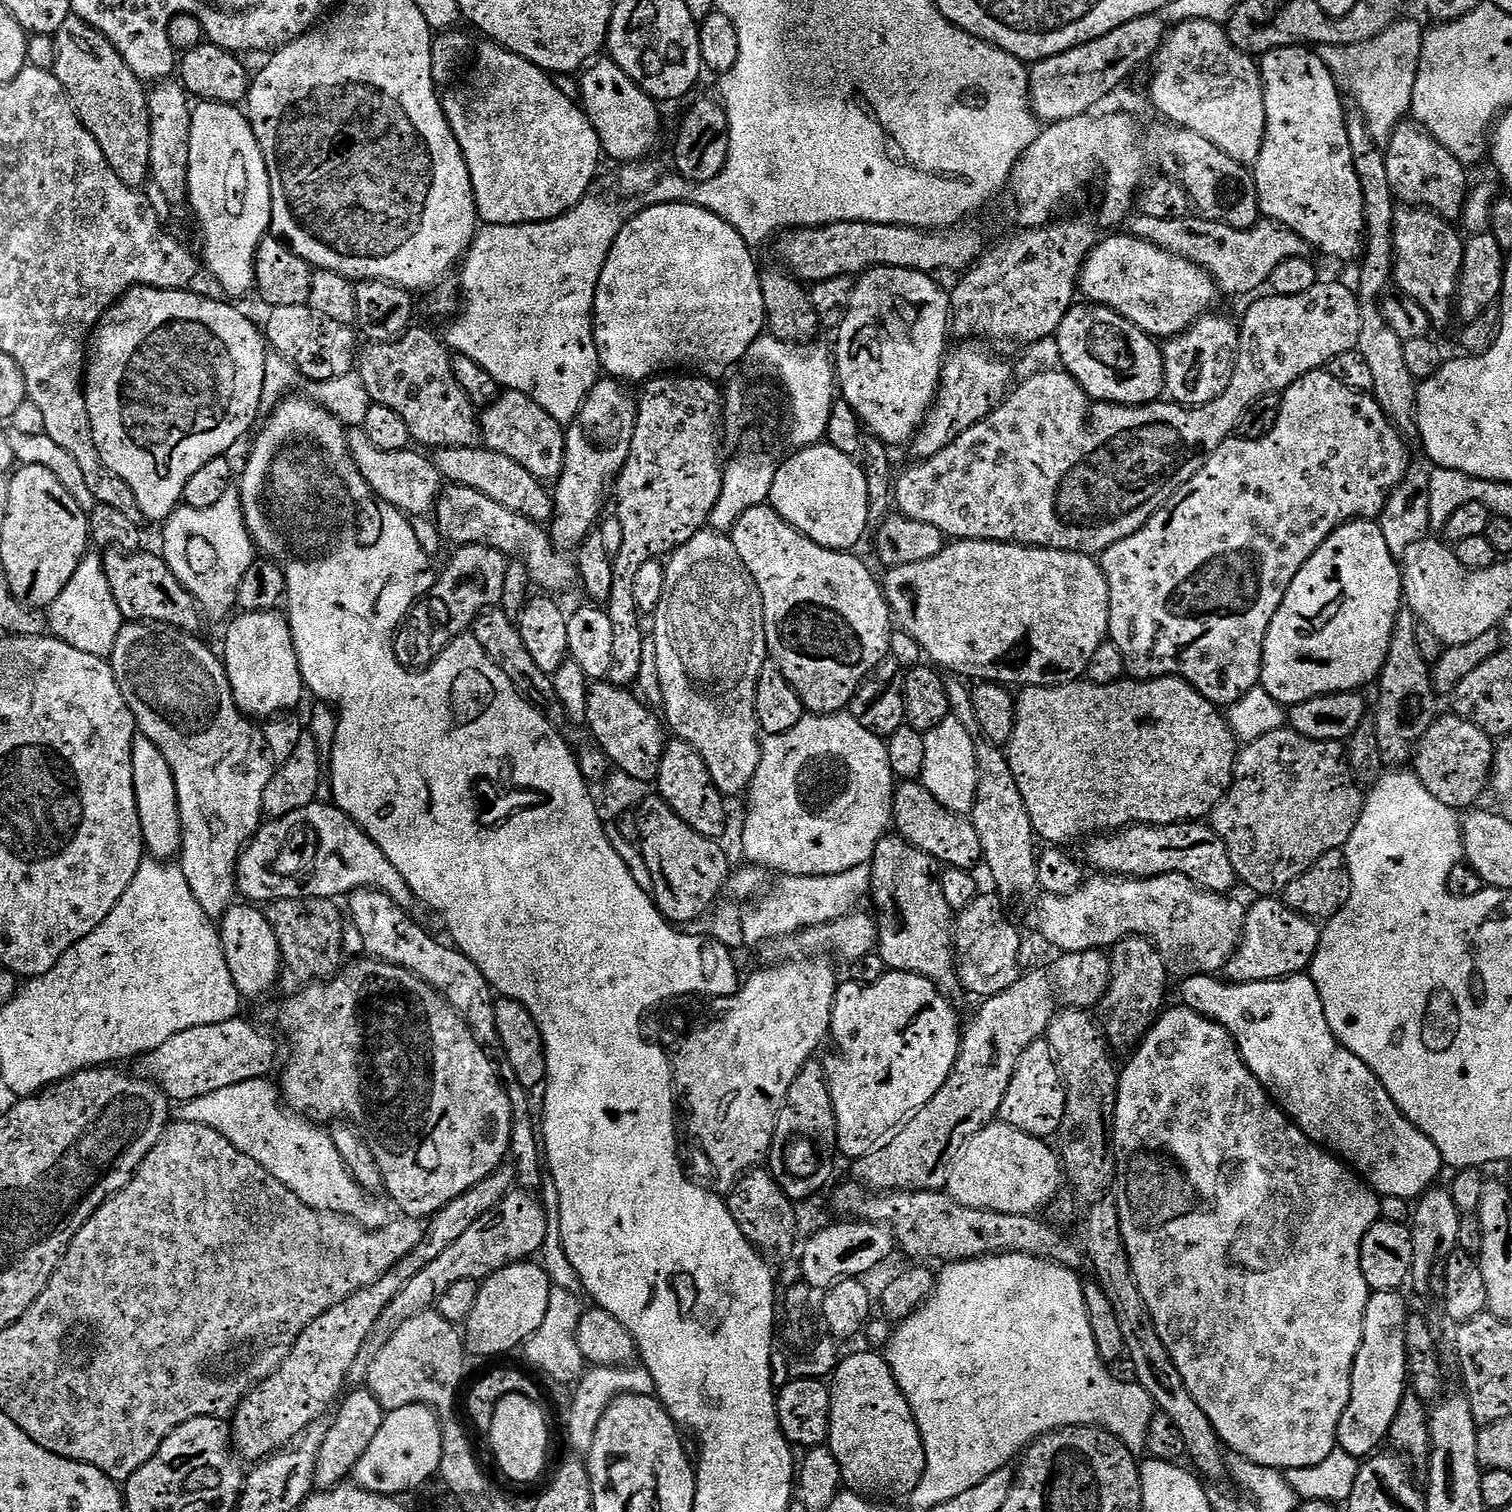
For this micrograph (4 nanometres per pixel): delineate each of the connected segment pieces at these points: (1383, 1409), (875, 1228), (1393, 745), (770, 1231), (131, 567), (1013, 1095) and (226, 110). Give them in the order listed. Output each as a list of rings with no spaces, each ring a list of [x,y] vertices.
[[[1399,1291],[1372,1292],[1364,1304],[1362,1312],[1362,1346],[1358,1346],[1358,1354],[1354,1358],[1352,1371],[1352,1397],[1338,1422],[1336,1443],[1339,1451],[1357,1458],[1367,1458],[1377,1451],[1380,1443],[1392,1431],[1392,1423],[1398,1414],[1398,1406],[1402,1406],[1402,1398],[1410,1384],[1408,1367],[1408,1347],[1406,1346],[1406,1326],[1410,1309],[1406,1301],[1400,1297]]]
[[[836,1222],[829,1228],[820,1228],[804,1244],[804,1253],[800,1256],[800,1272],[803,1283],[812,1290],[827,1290],[840,1280],[855,1280],[867,1277],[867,1272],[875,1270],[879,1264],[884,1264],[897,1251],[898,1245],[891,1232],[883,1224],[865,1224],[863,1222]]]
[[[1401,611],[1396,618],[1392,631],[1392,641],[1388,646],[1388,656],[1385,659],[1378,677],[1380,684],[1380,701],[1374,704],[1374,723],[1378,734],[1378,750],[1380,763],[1384,766],[1404,766],[1413,759],[1416,742],[1421,734],[1432,723],[1433,713],[1428,713],[1428,707],[1434,699],[1431,685],[1430,664],[1420,657],[1420,644],[1416,641],[1418,621],[1411,611]]]
[[[759,1168],[745,1173],[731,1187],[730,1192],[732,1194],[729,1194],[726,1203],[747,1240],[766,1254],[776,1252],[788,1255],[793,1250],[798,1236],[798,1216],[795,1210],[797,1207],[778,1186],[771,1171]]]
[[[147,550],[138,552],[103,553],[106,578],[110,582],[110,590],[114,594],[114,602],[118,602],[118,610],[122,610],[125,621],[142,624],[165,624],[171,628],[179,628],[182,632],[199,633],[202,609],[195,598],[174,578],[170,566],[163,555]]]
[[[1044,1038],[1035,1040],[1022,1054],[1022,1058],[1018,1058],[1006,1098],[1002,1098],[999,1119],[1031,1136],[1052,1138],[1059,1133],[1065,1110],[1066,1089],[1060,1081],[1060,1071],[1056,1068],[1048,1041]]]
[[[200,102],[192,110],[190,130],[190,166],[188,167],[188,204],[200,223],[200,236],[204,239],[202,264],[228,298],[244,296],[256,287],[256,251],[272,226],[272,191],[266,158],[247,115],[230,104]]]

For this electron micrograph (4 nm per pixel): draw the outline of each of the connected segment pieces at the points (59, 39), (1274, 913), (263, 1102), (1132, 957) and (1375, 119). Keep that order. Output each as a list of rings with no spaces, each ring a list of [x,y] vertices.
[[[75,14],[66,18],[62,26],[56,32],[56,66],[55,73],[58,82],[66,90],[66,94],[76,105],[76,112],[80,115],[80,121],[90,130],[92,137],[102,146],[102,154],[106,154],[106,162],[126,182],[126,186],[137,190],[143,189],[149,183],[152,175],[152,162],[150,160],[150,114],[148,113],[148,92],[145,85],[126,66],[122,54],[114,50],[114,46],[100,31],[86,22],[82,22]]]
[[[1256,898],[1256,900],[1251,905],[1247,905],[1245,914],[1244,914],[1244,929],[1240,935],[1240,944],[1234,950],[1234,954],[1228,960],[1227,964],[1224,965],[1222,969],[1222,976],[1225,981],[1229,984],[1249,984],[1250,982],[1266,982],[1267,980],[1284,980],[1287,976],[1294,976],[1300,973],[1303,973],[1305,970],[1311,969],[1312,959],[1314,954],[1318,950],[1320,945],[1320,934],[1322,931],[1321,925],[1314,920],[1308,920],[1302,914],[1298,914],[1294,910],[1290,910],[1287,906],[1284,905],[1283,899],[1280,898]]]
[[[271,1079],[247,1080],[225,1086],[222,1090],[214,1090],[214,1094],[202,1094],[202,1098],[183,1101],[179,1108],[180,1120],[218,1130],[226,1142],[242,1150],[246,1158],[254,1158],[258,1166],[274,1174],[286,1190],[294,1190],[294,1194],[298,1194],[298,1198],[315,1212],[345,1216],[370,1232],[377,1232],[388,1224],[389,1205],[384,1205],[379,1195],[370,1194],[353,1178],[332,1141],[331,1131],[289,1108],[279,1087]]]
[[[1128,936],[1113,944],[1110,959],[1112,977],[1106,994],[1098,1005],[1098,1023],[1105,1040],[1113,1049],[1132,1050],[1147,1036],[1165,1007],[1164,991],[1168,988],[1170,973],[1155,944],[1143,936]]]
[[[1402,18],[1370,42],[1346,47],[1317,45],[1319,59],[1334,76],[1340,90],[1354,100],[1367,134],[1378,146],[1387,143],[1411,111],[1414,82],[1424,45],[1423,33],[1423,26],[1414,20]]]

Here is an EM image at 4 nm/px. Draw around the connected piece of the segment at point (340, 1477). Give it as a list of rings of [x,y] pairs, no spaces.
[[[360,1386],[357,1392],[350,1392],[335,1409],[336,1417],[328,1424],[326,1442],[322,1442],[322,1450],[318,1450],[315,1487],[320,1490],[339,1488],[345,1483],[355,1473],[356,1464],[366,1454],[370,1442],[374,1442],[378,1430],[382,1430],[386,1413],[376,1395],[364,1386]]]

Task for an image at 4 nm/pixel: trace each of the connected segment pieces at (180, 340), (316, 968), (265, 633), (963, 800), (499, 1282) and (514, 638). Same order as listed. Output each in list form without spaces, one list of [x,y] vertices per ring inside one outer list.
[[[143,286],[139,288],[132,288],[124,296],[121,296],[106,313],[106,318],[101,320],[96,325],[96,330],[92,334],[92,339],[88,341],[88,354],[86,357],[86,391],[84,397],[86,398],[86,410],[90,414],[90,426],[92,427],[92,433],[94,434],[94,446],[98,446],[98,454],[102,458],[102,462],[106,467],[114,473],[118,478],[122,478],[122,482],[126,482],[126,486],[130,486],[130,490],[134,490],[134,498],[138,498],[138,510],[141,517],[145,521],[147,520],[160,520],[159,522],[167,521],[168,517],[181,507],[184,499],[184,491],[186,490],[186,482],[190,482],[190,478],[194,478],[194,474],[198,470],[202,470],[202,466],[206,466],[206,462],[210,462],[214,458],[219,456],[228,456],[231,453],[231,448],[247,434],[252,428],[252,423],[256,420],[256,415],[259,414],[260,408],[264,404],[264,383],[266,382],[266,362],[270,355],[270,345],[265,337],[265,333],[247,316],[244,312],[239,312],[235,308],[235,303],[225,302],[220,300],[207,300],[204,296],[195,296],[195,291],[192,290],[173,290],[170,288],[145,288]]]
[[[273,900],[267,905],[266,915],[270,926],[274,930],[274,934],[278,938],[278,946],[280,947],[280,959],[283,964],[283,972],[278,981],[279,987],[282,989],[284,987],[283,995],[285,997],[290,997],[297,995],[304,991],[306,988],[310,988],[317,982],[327,982],[337,975],[341,971],[342,963],[340,964],[340,959],[344,956],[344,922],[346,926],[346,920],[343,916],[340,917],[339,903],[336,900]]]
[[[277,610],[240,612],[237,617],[228,628],[228,637],[224,640],[222,651],[234,702],[249,718],[272,718],[277,714],[291,713],[296,710],[292,708],[303,702],[306,689],[287,615]]]
[[[956,719],[943,720],[936,728],[931,728],[925,737],[926,762],[920,775],[923,786],[948,812],[968,814],[975,805],[976,762],[970,734]]]
[[[536,1262],[511,1264],[498,1270],[493,1276],[486,1277],[478,1290],[478,1302],[474,1302],[474,1314],[466,1321],[466,1344],[476,1356],[500,1356],[503,1352],[512,1352],[521,1347],[542,1326],[546,1310],[550,1306],[550,1294],[554,1287],[546,1270]]]
[[[489,610],[483,612],[474,625],[476,641],[486,650],[486,654],[500,669],[510,678],[510,682],[516,687],[517,692],[530,704],[535,704],[553,724],[560,726],[565,723],[566,717],[562,702],[555,692],[555,682],[549,673],[542,671],[534,658],[530,658],[530,650],[526,650],[526,642],[522,642],[522,634],[519,627],[501,610]]]

